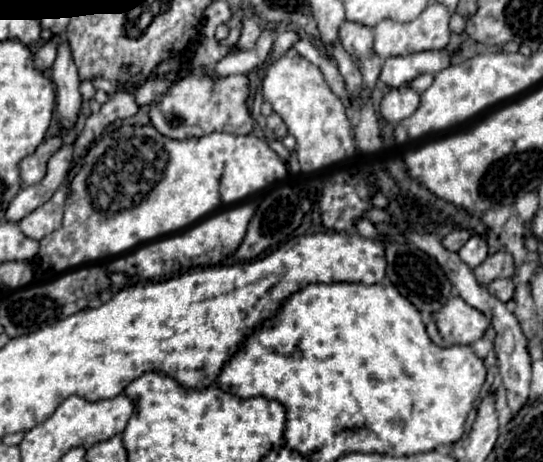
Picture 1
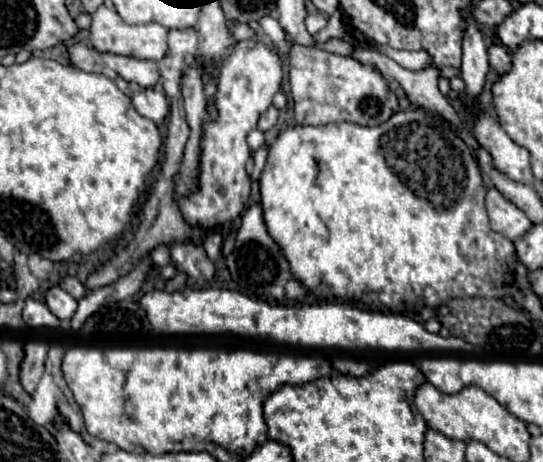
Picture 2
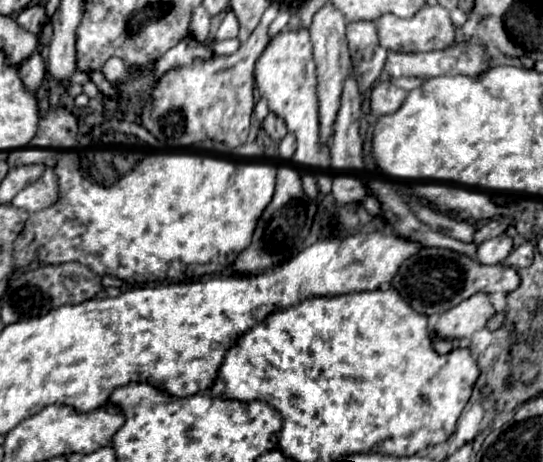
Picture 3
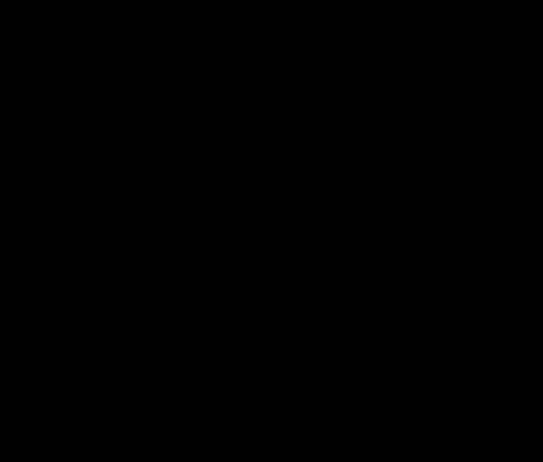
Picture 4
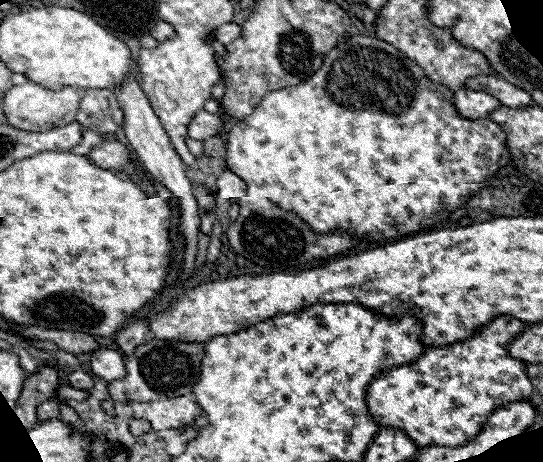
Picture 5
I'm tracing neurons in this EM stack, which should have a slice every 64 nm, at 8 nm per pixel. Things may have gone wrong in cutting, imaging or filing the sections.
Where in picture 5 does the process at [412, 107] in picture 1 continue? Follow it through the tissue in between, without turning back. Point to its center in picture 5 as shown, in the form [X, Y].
[112, 154]

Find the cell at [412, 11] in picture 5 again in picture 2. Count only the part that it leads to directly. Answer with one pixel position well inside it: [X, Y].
[508, 158]

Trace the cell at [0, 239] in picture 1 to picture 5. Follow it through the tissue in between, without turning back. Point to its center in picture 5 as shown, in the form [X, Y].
[541, 151]

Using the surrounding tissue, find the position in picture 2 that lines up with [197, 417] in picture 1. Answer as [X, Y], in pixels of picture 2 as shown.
[347, 403]

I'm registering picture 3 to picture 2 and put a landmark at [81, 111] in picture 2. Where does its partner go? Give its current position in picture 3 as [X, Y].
[463, 114]

